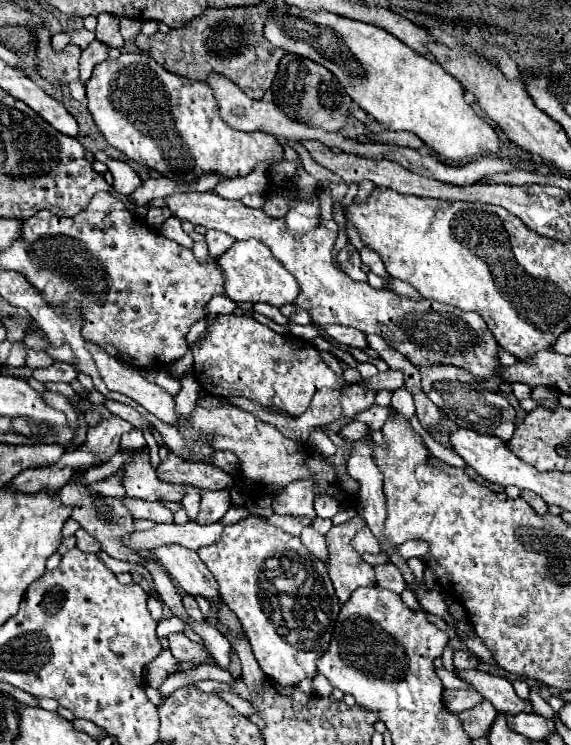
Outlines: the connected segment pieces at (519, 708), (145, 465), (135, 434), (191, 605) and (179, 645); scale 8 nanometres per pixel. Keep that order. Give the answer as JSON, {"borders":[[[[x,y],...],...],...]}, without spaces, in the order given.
{"borders":[[[[478,669],[472,671],[458,671],[458,677],[466,679],[468,683],[474,685],[474,689],[486,697],[488,701],[492,701],[492,705],[502,711],[502,713],[510,713],[510,715],[518,715],[518,713],[532,713],[532,703],[520,699],[514,693],[514,687],[510,681],[506,681],[504,677],[496,677]]],[[[134,455],[130,463],[124,463],[124,489],[128,497],[138,497],[146,501],[180,501],[184,495],[182,485],[162,483],[144,455]]],[[[134,429],[134,431],[128,431],[128,433],[122,435],[120,449],[124,449],[124,451],[140,451],[144,447],[146,447],[146,441],[144,441],[140,429]]],[[[184,595],[182,597],[182,603],[184,603],[184,609],[186,609],[186,613],[196,621],[196,623],[202,623],[204,621],[204,615],[202,615],[202,611],[198,609],[198,603],[194,601],[194,597],[190,597],[190,595]]],[[[172,633],[168,641],[170,641],[170,651],[178,659],[178,663],[188,663],[190,667],[198,667],[204,663],[210,665],[210,653],[206,651],[206,647],[190,641],[184,633]]]]}

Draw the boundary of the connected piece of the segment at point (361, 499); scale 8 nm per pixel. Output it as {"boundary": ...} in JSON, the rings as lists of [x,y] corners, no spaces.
{"boundary":[[[364,441],[356,445],[354,453],[348,457],[348,473],[360,481],[360,495],[356,501],[358,515],[366,521],[370,531],[376,535],[380,543],[384,543],[384,519],[386,519],[386,507],[384,507],[384,493],[382,493],[382,473],[372,461],[372,451]]]}

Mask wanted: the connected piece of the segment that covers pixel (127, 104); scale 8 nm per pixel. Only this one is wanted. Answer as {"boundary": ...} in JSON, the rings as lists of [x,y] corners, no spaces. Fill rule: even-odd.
{"boundary":[[[122,53],[114,63],[108,63],[106,59],[104,63],[98,63],[94,67],[92,77],[86,83],[86,99],[88,99],[88,111],[92,113],[100,133],[106,137],[106,141],[114,149],[122,151],[128,159],[140,165],[146,165],[176,183],[192,183],[208,173],[216,175],[220,181],[246,177],[256,169],[258,163],[268,163],[268,169],[266,169],[266,175],[270,175],[268,195],[280,195],[288,201],[288,213],[284,217],[288,231],[308,233],[318,225],[318,217],[320,217],[318,193],[314,197],[304,197],[292,181],[282,179],[270,171],[274,165],[284,161],[284,149],[276,141],[276,137],[268,133],[260,133],[260,131],[240,133],[228,127],[220,119],[212,89],[206,83],[170,73],[146,53]]]}

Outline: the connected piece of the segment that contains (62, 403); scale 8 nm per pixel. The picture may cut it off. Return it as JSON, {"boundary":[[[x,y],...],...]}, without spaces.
{"boundary":[[[44,391],[44,393],[42,393],[42,397],[46,399],[46,403],[48,403],[52,409],[58,409],[58,411],[62,411],[62,413],[66,415],[66,419],[68,419],[68,427],[72,427],[72,431],[76,431],[76,429],[78,429],[78,415],[76,415],[76,411],[74,411],[72,403],[70,403],[62,393]]]}

